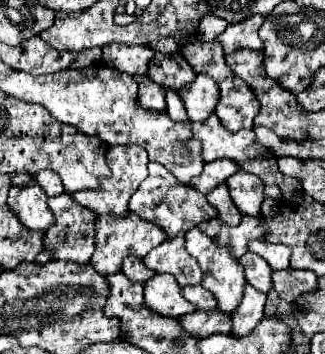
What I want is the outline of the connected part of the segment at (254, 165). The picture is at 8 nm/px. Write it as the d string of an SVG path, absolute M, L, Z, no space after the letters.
M213 115L213 117L209 117L207 121L203 121L203 123L191 123L191 131L193 131L193 137L203 145L203 161L205 163L211 163L211 161L217 161L217 159L231 159L231 161L235 161L237 163L237 167L239 169L243 169L243 171L247 171L247 173L253 173L253 175L257 175L261 181L263 181L263 185L265 185L265 197L271 197L271 185L273 183L277 183L279 185L279 195L283 197L283 199L289 199L289 197L293 197L295 193L299 193L303 187L301 187L301 181L293 181L291 185L287 185L285 183L285 177L279 173L279 167L277 167L277 157L273 155L273 153L269 153L269 149L265 149L259 141L257 141L257 137L255 137L255 133L253 131L247 131L247 129L241 129L241 131L237 131L237 133L229 133L223 125L221 125L221 121L219 121L219 117L217 115Z

